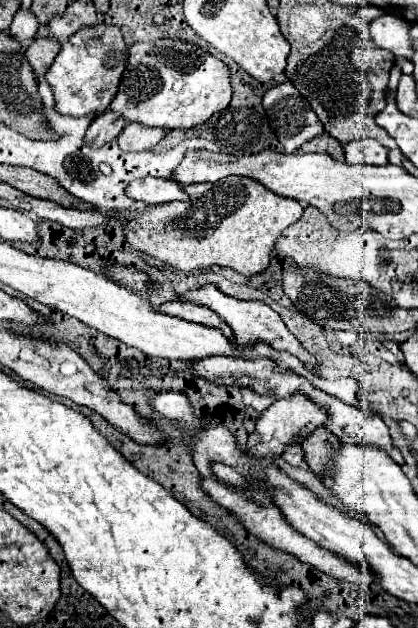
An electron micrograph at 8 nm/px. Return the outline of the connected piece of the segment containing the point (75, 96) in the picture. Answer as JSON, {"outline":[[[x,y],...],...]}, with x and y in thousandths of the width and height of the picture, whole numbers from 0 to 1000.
{"outline":[[[251,35],[213,45],[199,41],[146,73],[146,83],[136,86],[117,115],[108,118],[132,150],[132,172],[146,182],[170,185],[251,178],[280,146],[299,105],[304,105],[304,70],[280,41]]]}

